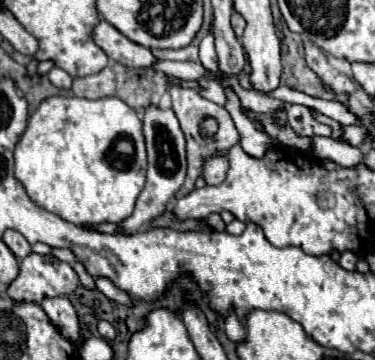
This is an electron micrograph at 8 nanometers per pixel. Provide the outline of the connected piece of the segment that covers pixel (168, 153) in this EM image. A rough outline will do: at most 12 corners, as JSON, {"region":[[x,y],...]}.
{"region":[[145,109],[147,183],[123,233],[163,215],[185,181],[185,137],[171,109]]}

